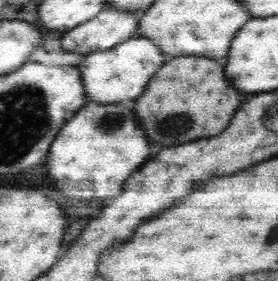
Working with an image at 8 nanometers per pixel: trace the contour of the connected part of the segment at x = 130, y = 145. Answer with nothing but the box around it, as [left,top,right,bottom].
[45,101,152,199]

